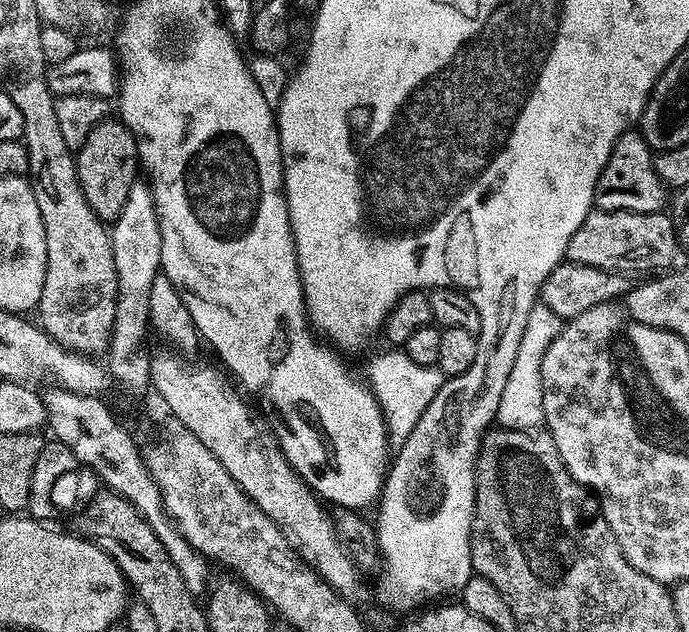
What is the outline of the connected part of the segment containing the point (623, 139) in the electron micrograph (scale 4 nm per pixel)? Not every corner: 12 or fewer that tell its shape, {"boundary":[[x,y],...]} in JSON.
{"boundary":[[639,131],[616,139],[596,183],[602,212],[659,212],[666,189]]}

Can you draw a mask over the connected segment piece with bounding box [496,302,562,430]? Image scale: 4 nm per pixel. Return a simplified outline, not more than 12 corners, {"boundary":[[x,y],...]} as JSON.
{"boundary":[[530,310],[502,402],[499,427],[544,424],[542,358],[560,316]]}

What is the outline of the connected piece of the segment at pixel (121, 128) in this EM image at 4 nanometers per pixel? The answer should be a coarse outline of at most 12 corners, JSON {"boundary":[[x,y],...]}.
{"boundary":[[119,119],[75,157],[100,220],[116,221],[138,180],[136,137]]}

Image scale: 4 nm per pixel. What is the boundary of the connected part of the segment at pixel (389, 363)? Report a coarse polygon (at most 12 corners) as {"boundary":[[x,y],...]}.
{"boundary":[[402,350],[372,360],[367,383],[399,450],[445,382]]}

